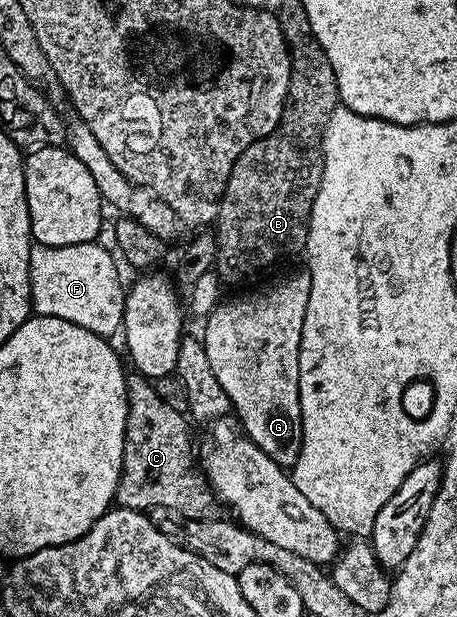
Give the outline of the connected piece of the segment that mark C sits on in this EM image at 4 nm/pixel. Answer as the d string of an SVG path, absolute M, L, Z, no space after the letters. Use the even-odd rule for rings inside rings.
M132 371L127 378L127 429L125 430L125 442L123 443L123 469L121 470L121 478L119 485L115 491L115 504L121 508L138 508L140 510L152 510L151 508L168 508L171 512L183 516L184 521L189 520L217 520L224 515L225 508L218 496L215 494L211 483L207 481L203 475L202 467L197 466L197 448L195 452L195 444L191 441L191 428L187 425L188 417L178 412L176 405L170 400L159 396L159 389L148 377L142 376L140 372Z

